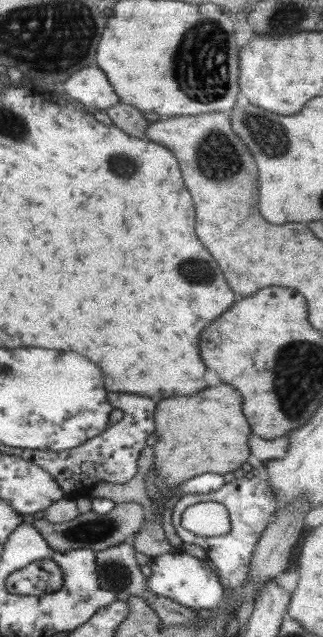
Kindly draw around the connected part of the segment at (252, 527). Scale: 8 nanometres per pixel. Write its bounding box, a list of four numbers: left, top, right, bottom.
[171,476,276,589]

